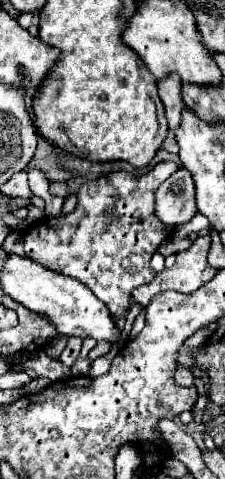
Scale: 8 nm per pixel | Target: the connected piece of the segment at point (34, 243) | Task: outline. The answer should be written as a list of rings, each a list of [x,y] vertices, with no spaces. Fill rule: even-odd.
[[[157,163],[145,175],[119,171],[99,177],[95,181],[85,181],[79,189],[79,203],[75,211],[61,217],[43,217],[23,231],[21,239],[25,255],[33,261],[39,261],[47,269],[81,281],[107,305],[115,319],[125,317],[131,307],[131,291],[139,285],[149,283],[155,277],[155,271],[151,269],[149,261],[159,249],[159,245],[169,237],[167,225],[155,215],[155,191],[175,169],[175,163]]]

